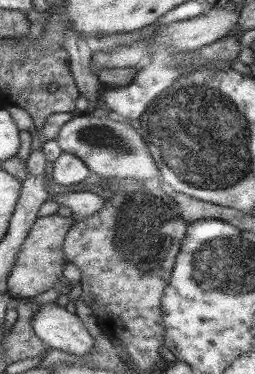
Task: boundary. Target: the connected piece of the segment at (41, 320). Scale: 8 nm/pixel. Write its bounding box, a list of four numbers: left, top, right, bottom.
[31,301,94,356]

